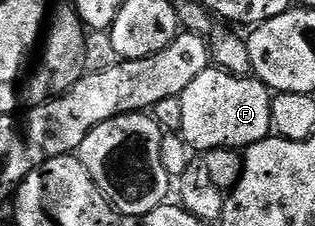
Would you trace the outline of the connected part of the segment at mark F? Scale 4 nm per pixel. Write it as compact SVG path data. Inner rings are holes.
M220 67L206 68L179 97L181 126L179 132L196 153L206 154L218 148L246 150L249 145L272 135L272 89L254 75L235 76Z

